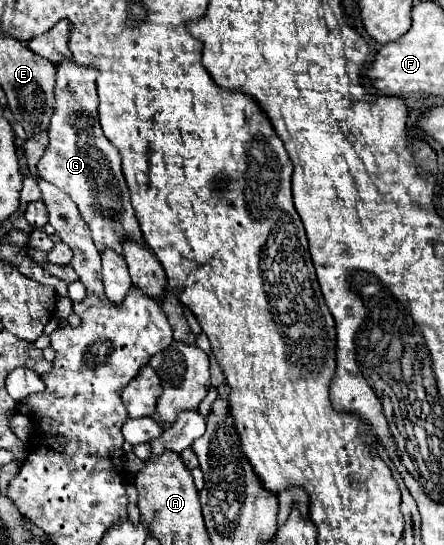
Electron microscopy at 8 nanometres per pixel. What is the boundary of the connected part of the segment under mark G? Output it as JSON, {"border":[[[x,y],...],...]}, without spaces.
{"border":[[[64,59],[56,65],[56,105],[48,131],[50,143],[38,161],[38,175],[72,197],[84,221],[92,229],[92,239],[98,251],[114,249],[122,255],[122,241],[126,237],[132,237],[138,243],[144,243],[144,239],[130,205],[130,193],[120,169],[120,153],[104,137],[98,123],[98,73],[100,71],[94,65],[80,65],[74,59]]]}

